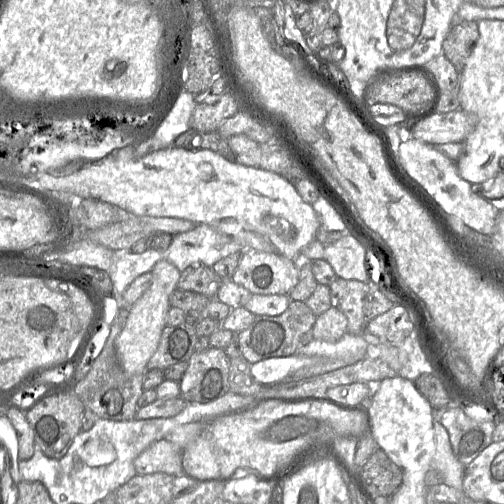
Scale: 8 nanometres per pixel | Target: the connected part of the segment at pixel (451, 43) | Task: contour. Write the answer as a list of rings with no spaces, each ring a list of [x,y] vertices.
[[[457,12],[456,21],[443,41],[442,54],[459,72],[463,70],[478,37],[478,22],[460,20]]]

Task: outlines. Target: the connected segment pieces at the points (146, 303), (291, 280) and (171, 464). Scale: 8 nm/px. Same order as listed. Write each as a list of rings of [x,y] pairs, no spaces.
[[[158,261],[151,270],[152,283],[144,294],[131,306],[125,326],[115,339],[115,351],[119,364],[129,374],[144,374],[147,364],[155,353],[171,308],[170,295],[177,288],[181,272],[169,261]]]
[[[245,249],[243,252],[236,252],[236,253],[241,253],[241,257],[240,257],[240,261],[239,261],[239,264],[238,264],[236,270],[233,273],[233,276],[231,277],[231,280],[234,283],[244,287],[247,290],[249,290],[252,294],[261,294],[261,295],[285,294],[285,295],[289,295],[290,291],[298,283],[298,268],[299,268],[299,262],[300,262],[299,258],[297,258],[297,259],[288,258],[288,257],[285,257],[285,256],[280,255],[280,254],[263,252],[263,251],[256,250],[256,249]]]
[[[166,439],[145,449],[134,460],[134,466],[138,474],[162,472],[177,476],[184,473],[181,449]]]

